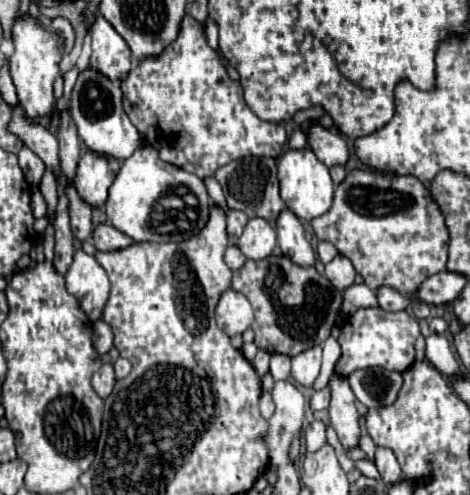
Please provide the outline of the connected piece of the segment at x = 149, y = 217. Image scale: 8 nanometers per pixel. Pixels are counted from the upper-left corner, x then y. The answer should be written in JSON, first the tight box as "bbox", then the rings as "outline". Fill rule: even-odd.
{"bbox":[106,146,210,242],"outline":[[[142,146],[122,162],[108,192],[106,214],[110,224],[134,242],[184,242],[206,226],[210,198],[204,182],[196,174],[162,162],[154,148]]]}

